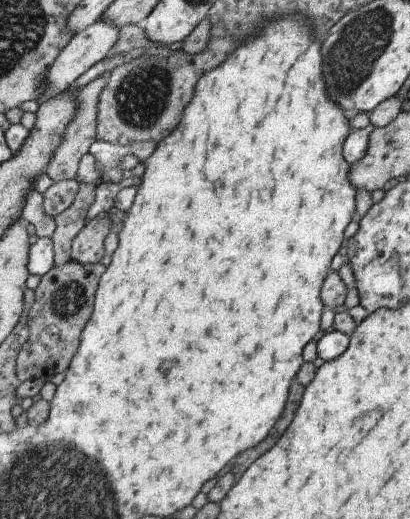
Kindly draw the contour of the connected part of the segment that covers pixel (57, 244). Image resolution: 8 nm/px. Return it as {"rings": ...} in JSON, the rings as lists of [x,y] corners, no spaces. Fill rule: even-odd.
{"rings":[[[96,165],[96,172],[99,174],[99,182],[77,182],[78,190],[74,195],[71,205],[54,217],[55,230],[50,236],[52,250],[54,251],[52,262],[53,267],[65,265],[70,259],[70,245],[73,237],[86,224],[85,216],[89,205],[94,200],[94,189],[100,182],[107,182],[103,179],[101,165]]]}

